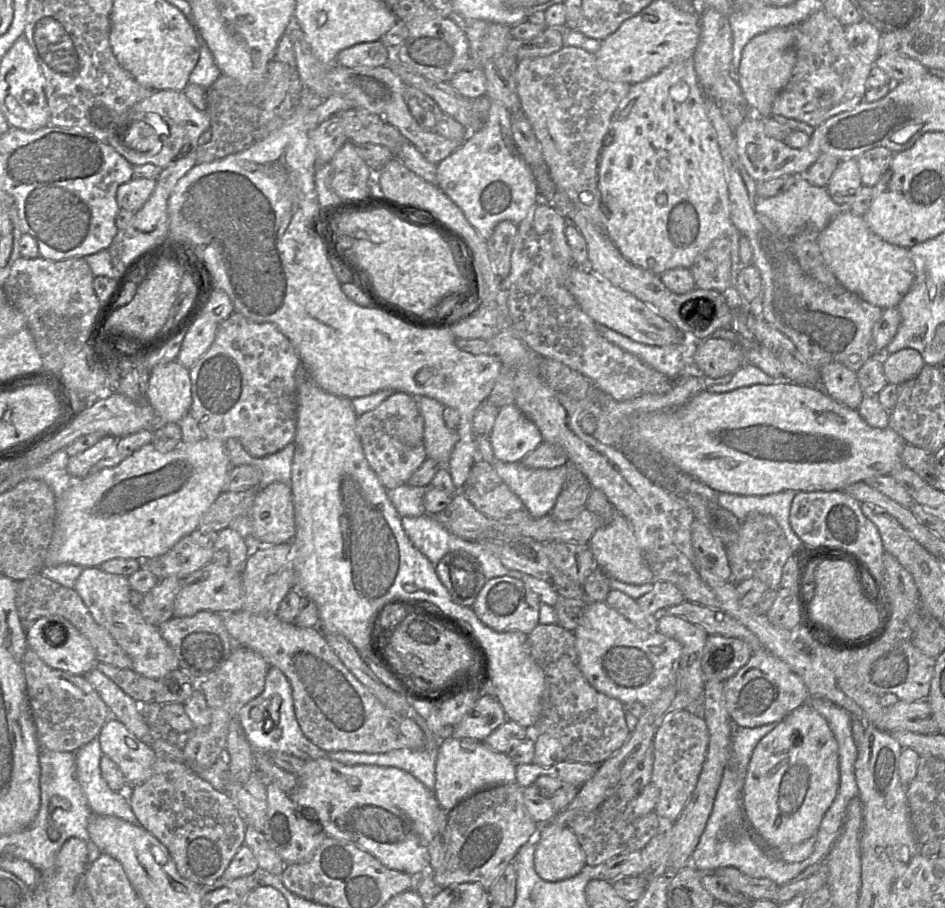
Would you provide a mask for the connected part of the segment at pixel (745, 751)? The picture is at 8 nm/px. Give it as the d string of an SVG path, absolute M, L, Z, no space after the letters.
M773 722L755 728L736 727L734 729L730 748L730 760L731 768L733 768L733 772L736 775L735 783L739 780L742 780L744 783L745 773L754 748L778 723Z

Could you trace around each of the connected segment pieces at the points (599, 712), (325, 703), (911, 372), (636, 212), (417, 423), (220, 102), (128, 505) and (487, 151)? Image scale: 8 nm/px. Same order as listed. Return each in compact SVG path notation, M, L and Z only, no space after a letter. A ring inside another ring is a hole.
M558 624L541 625L527 636L532 657L545 675L538 721L527 729L530 737L543 733L556 737L564 749L564 761L601 764L629 737L624 703L598 692L578 666L575 635Z
M245 611L220 613L223 624L232 640L260 655L271 667L278 668L290 681L294 710L304 735L326 751L352 751L385 753L394 749L422 749L426 735L411 718L387 708L338 659L329 647L319 627L298 627L280 621L275 614L264 615Z
M904 348L882 358L884 375L888 384L901 385L919 374L924 366L921 354L911 348Z
M691 58L676 59L657 74L643 82L632 84L629 93L614 111L610 130L604 138L598 164L598 188L600 191L600 218L602 229L620 254L635 266L660 276L669 269L684 267L690 269L695 259L719 237L728 237L733 224L730 218L730 201L727 178L722 156L713 126L704 108L704 93L699 86Z
M395 392L376 409L357 417L356 434L360 440L365 458L377 475L384 488L395 489L407 484L412 474L427 459L424 446L424 421L413 396L404 392Z
M285 33L262 81L247 86L221 75L206 89L206 112L210 120L209 142L196 148L197 164L209 163L244 151L278 129L294 113L304 86L298 75L294 47Z
M203 438L195 443L181 442L169 452L159 452L152 443L144 445L114 467L105 468L97 473L82 478L73 478L70 487L56 499L56 519L52 540L47 549L44 566L59 566L64 564L78 565L82 568L98 567L112 559L134 559L145 561L161 556L168 552L180 539L198 529L201 519L213 505L215 500L226 491L228 472L232 468L225 452L224 442Z
M491 101L485 125L475 133L467 134L462 144L437 165L437 180L438 187L462 210L469 223L486 241L502 221L510 221L518 226L527 216L528 210L538 202L534 175L520 155L513 138L511 114L496 101Z

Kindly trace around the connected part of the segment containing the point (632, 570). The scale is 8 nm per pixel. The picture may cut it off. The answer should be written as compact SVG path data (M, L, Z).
M593 489L586 509L606 521L606 524L594 533L588 543L596 567L605 572L610 578L622 583L634 585L653 583L655 581L654 576L643 557L631 524L615 511L605 495Z

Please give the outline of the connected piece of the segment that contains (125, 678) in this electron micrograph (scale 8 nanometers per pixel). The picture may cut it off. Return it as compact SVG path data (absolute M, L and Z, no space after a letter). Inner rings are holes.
M98 662L96 668L140 705L149 702L183 704L197 688L197 683L180 669L152 679L133 669L122 669L102 662Z

